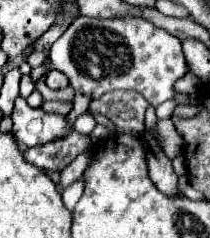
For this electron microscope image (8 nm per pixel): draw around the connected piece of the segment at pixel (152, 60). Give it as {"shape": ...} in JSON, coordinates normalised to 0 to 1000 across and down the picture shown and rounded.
{"shape":[[[371,71],[333,97],[333,113],[305,130],[305,147],[248,189],[238,206],[238,256],[248,282],[295,298],[352,382],[381,382],[419,408],[467,408],[543,374],[638,374],[676,391],[724,450],[752,450],[790,416],[819,416],[838,399],[829,349],[867,332],[895,307],[867,189],[857,172],[810,147],[800,130],[771,130],[762,113],[724,105],[695,80],[648,71],[590,71],[590,80],[438,80],[438,71]]]}

